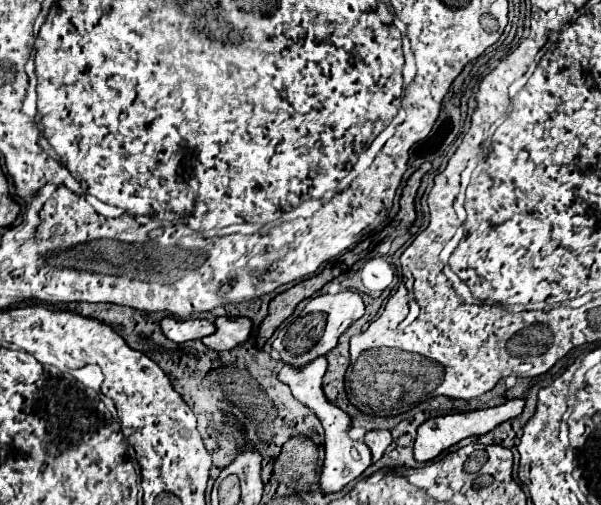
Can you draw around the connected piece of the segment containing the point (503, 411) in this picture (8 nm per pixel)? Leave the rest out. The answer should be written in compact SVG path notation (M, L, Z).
M512 399L506 401L498 407L492 409L476 409L476 411L466 411L466 413L454 413L454 415L442 415L442 417L432 417L426 419L420 427L418 427L418 435L414 439L414 459L420 463L428 463L434 457L438 457L442 451L450 449L452 445L456 445L458 441L472 437L472 435L484 435L488 431L492 431L496 425L500 425L502 421L508 421L512 417L518 417L524 409L524 401L522 399Z

